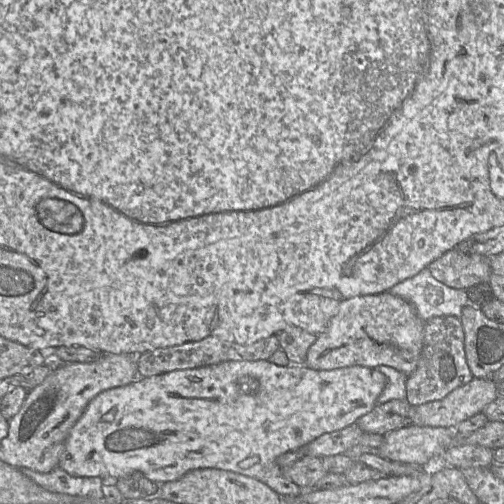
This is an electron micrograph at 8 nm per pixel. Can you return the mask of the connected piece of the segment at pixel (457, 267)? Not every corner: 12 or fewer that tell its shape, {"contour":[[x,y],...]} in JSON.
{"contour":[[447,251],[427,267],[463,290],[489,282],[488,258]]}

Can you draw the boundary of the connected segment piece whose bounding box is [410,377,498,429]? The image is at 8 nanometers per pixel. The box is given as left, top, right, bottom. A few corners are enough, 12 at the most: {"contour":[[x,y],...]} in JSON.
{"contour":[[473,378],[410,407],[410,424],[455,429],[482,412],[497,383]]}

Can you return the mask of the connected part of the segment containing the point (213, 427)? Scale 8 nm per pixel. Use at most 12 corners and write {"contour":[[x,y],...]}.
{"contour":[[226,361],[89,402],[58,467],[194,469],[305,491],[278,456],[356,423],[387,378]]}

